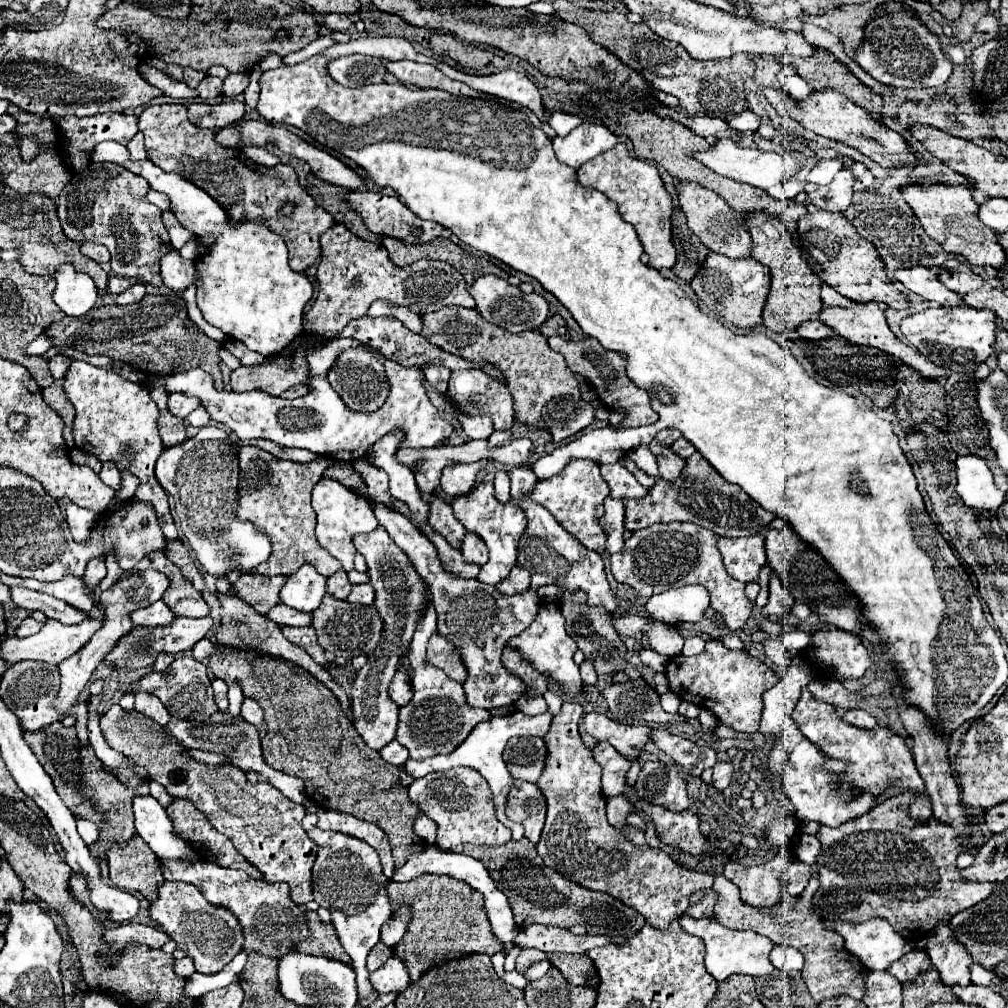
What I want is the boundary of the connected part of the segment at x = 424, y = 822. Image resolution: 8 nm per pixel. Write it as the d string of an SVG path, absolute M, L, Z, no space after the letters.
M419 813L417 821L415 821L415 833L419 837L423 837L429 845L433 845L435 843L435 831L437 831L437 825L431 819L427 819L427 815Z

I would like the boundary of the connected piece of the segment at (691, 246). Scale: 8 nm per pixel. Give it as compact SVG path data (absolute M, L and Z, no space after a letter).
M679 205L673 207L671 233L673 233L673 243L677 249L677 263L673 265L673 273L679 279L691 281L695 277L695 273L699 271L703 259L709 255L709 249L691 233Z

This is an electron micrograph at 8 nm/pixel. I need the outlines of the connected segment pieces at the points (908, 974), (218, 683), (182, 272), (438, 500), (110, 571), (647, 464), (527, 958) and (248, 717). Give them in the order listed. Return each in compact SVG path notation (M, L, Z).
M909 951L901 959L893 961L887 969L901 983L913 983L921 973L931 969L931 963L927 951Z
M213 679L211 681L213 693L215 693L215 703L219 707L219 711L227 711L227 683L223 679Z
M171 251L161 259L161 277L165 287L173 291L185 291L189 285L197 283L195 263L183 259L177 251Z
M421 493L421 499L427 501L431 505L429 509L429 525L441 533L451 547L461 549L461 539L465 535L465 529L461 527L461 523L457 523L451 505L445 503L445 499L437 493Z
M109 551L109 555L105 557L105 563L107 563L107 577L101 581L101 589L105 591L105 589L109 589L113 583L117 583L119 579L121 579L121 575L123 575L123 569L119 567L119 563L117 563L117 555L115 555L115 551Z
M643 445L643 447L635 447L635 449L629 451L627 455L635 461L635 465L637 465L645 475L649 475L649 477L653 477L653 479L659 477L657 461L655 461L655 457L653 457L653 453L649 451L647 445Z
M523 949L521 955L517 957L517 969L525 971L533 961L537 961L537 951L535 949Z
M249 697L243 699L241 717L245 721L249 721L251 725L255 725L255 727L261 727L263 725L263 709L259 707L259 703L255 703L255 699L249 699Z

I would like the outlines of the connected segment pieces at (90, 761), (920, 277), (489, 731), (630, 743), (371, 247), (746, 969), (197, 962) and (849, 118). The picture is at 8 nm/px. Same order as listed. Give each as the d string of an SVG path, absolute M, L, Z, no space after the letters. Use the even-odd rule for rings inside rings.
M55 721L45 729L39 729L35 733L25 733L25 741L29 743L33 753L41 761L43 769L53 779L59 797L73 811L73 815L77 819L89 819L99 825L101 833L95 841L93 857L107 859L107 855L103 855L103 853L107 851L109 845L121 843L121 847L123 847L135 835L131 797L135 793L143 793L141 791L143 787L129 789L129 787L121 785L113 773L105 773L101 769L101 761L97 759L95 751L91 747L81 747L73 727L63 727L61 721Z
M911 267L911 269L899 269L895 271L895 279L905 285L911 293L921 295L923 299L935 301L939 305L961 305L961 297L949 291L937 275L927 267Z
M515 711L511 715L505 715L505 717L489 717L487 721L481 721L471 733L469 737L465 739L465 743L461 743L461 747L457 747L455 751L447 753L447 755L435 755L435 757L429 757L429 759L407 759L403 769L405 773L409 773L411 777L423 777L431 771L447 771L447 769L453 769L453 767L459 767L459 765L467 765L475 771L479 771L489 787L491 787L491 793L493 793L493 803L495 803L495 815L497 819L507 825L511 829L511 839L513 841L519 841L523 839L523 827L519 823L513 823L507 819L505 815L505 799L507 799L507 793L511 789L511 783L513 783L513 777L509 775L503 759L501 759L501 753L503 753L503 747L507 745L507 741L513 737L513 735L533 735L533 737L543 737L547 731L549 731L549 725L551 725L551 719L553 715L549 713L543 713L543 715L525 715L521 711Z
M587 713L583 717L585 729L589 735L593 735L597 741L609 741L627 761L638 759L643 745L649 741L649 727L645 725L623 725L617 721L611 721L603 713Z
M335 223L321 235L321 249L321 263L317 267L317 281L321 291L305 317L303 327L307 333L325 339L337 337L349 321L367 315L369 305L377 299L409 307L417 315L437 311L445 305L475 307L463 275L445 261L421 259L409 267L397 267L389 259L383 245L359 239L341 223Z
M683 913L679 919L681 927L689 935L697 935L705 943L705 969L709 975L713 975L717 981L727 979L733 973L739 975L751 975L751 971L759 971L761 967L773 967L769 961L769 953L773 949L771 939L753 933L753 931L733 931L717 923L717 919L695 919L689 913Z
M165 881L159 887L157 901L149 907L149 917L177 943L177 949L187 951L197 973L219 973L243 949L243 931L237 917L223 907L211 905L199 889L189 883Z
M765 87L763 95L777 109L779 115L791 117L793 121L801 123L805 129L809 129L809 131L813 131L821 137L841 141L841 143L845 143L853 149L863 151L865 155L885 159L885 161L881 161L881 163L885 163L883 167L889 167L889 153L891 153L891 167L907 167L907 165L911 165L911 159L915 159L915 155L911 155L911 151L909 151L907 141L901 135L897 135L895 131L891 131L883 123L879 123L875 117L865 113L859 105L855 105L845 95L841 95L833 89L813 91L803 101L795 101L795 99L791 99L791 95L787 91L781 91L781 89L775 89L775 87ZM881 153L883 153L883 157L881 157Z

